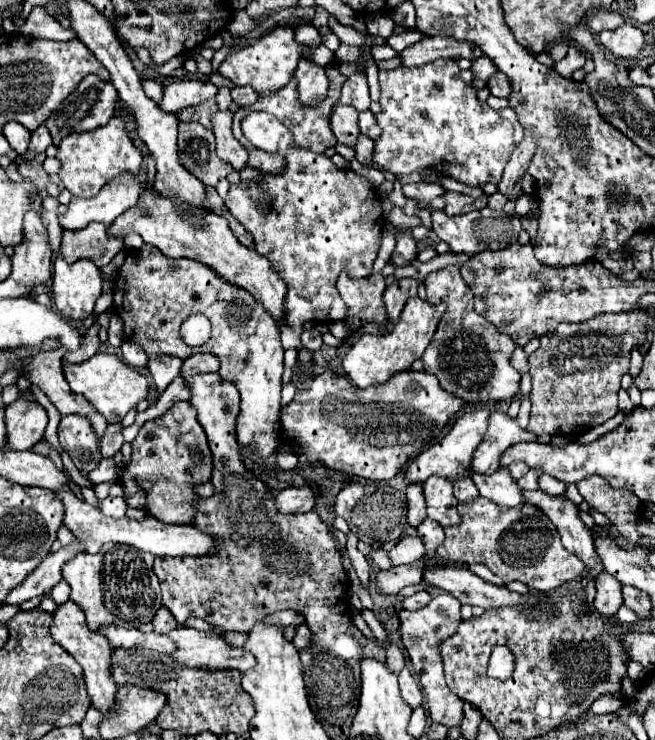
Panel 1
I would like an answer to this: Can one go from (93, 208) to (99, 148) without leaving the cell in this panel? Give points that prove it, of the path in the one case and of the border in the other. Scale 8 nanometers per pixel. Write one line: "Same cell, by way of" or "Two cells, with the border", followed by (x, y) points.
Two cells, with the border (73, 196), (89, 199), (95, 197), (107, 182), (110, 182), (114, 177), (118, 177), (119, 174), (141, 174)

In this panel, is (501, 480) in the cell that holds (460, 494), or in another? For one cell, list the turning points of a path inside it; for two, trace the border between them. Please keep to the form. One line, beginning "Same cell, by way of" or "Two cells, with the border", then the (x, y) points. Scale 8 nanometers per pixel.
Two cells, with the border (469, 474), (470, 477), (473, 479), (475, 486), (477, 486), (477, 490), (479, 491), (480, 495)

